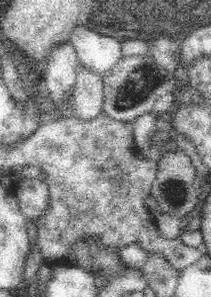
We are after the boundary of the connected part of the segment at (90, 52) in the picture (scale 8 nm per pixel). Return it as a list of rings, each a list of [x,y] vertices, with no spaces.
[[[75,25],[71,29],[70,42],[76,49],[76,56],[81,60],[83,66],[89,66],[93,71],[100,71],[105,76],[111,66],[115,66],[121,55],[121,41],[117,41],[115,37],[109,35],[99,35],[94,29],[83,27],[83,25]]]

